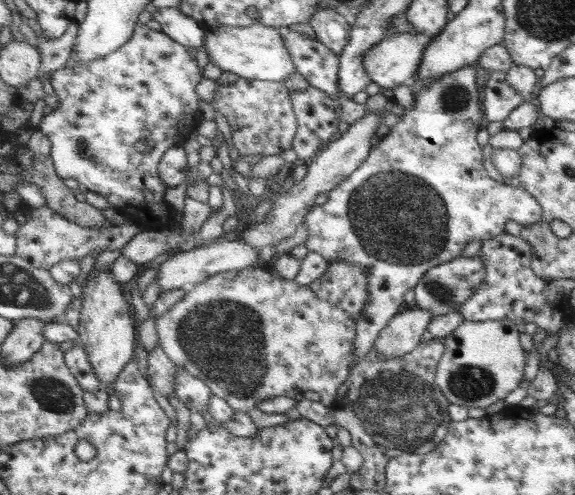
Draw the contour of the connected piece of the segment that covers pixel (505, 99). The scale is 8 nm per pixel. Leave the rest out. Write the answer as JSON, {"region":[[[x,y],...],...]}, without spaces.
{"region":[[[494,73],[488,77],[482,89],[482,119],[488,123],[504,121],[512,109],[522,103],[522,97],[506,83],[504,73]]]}

